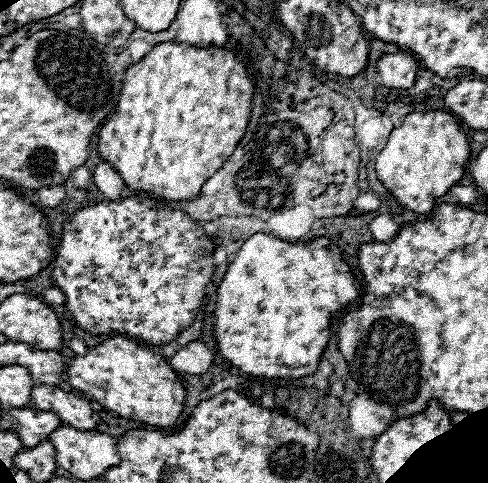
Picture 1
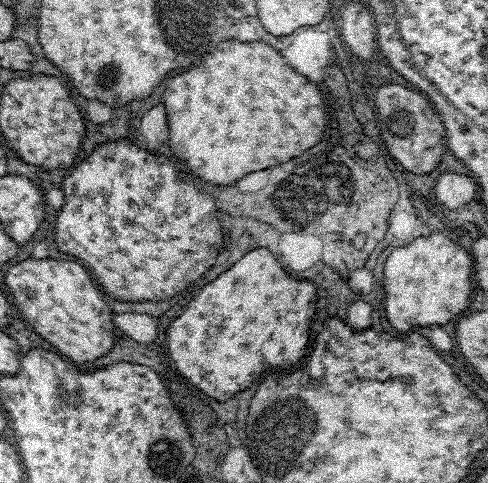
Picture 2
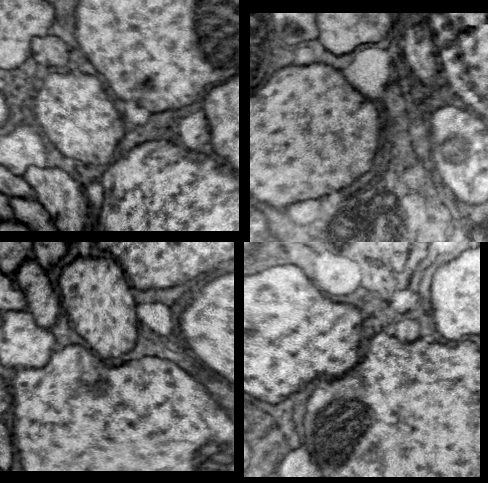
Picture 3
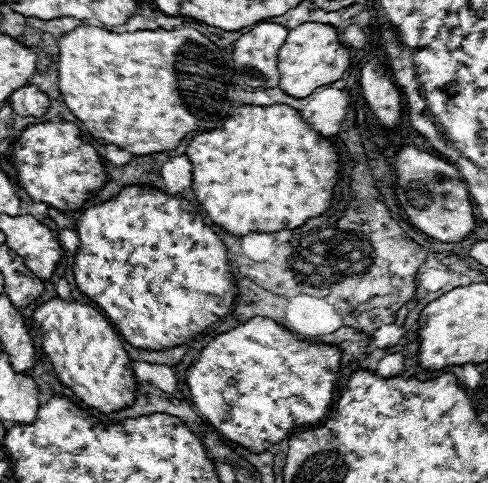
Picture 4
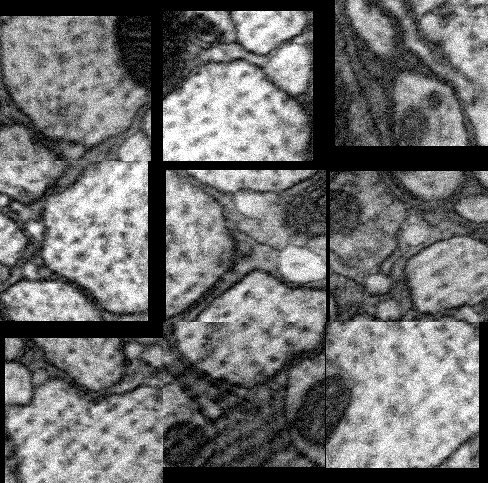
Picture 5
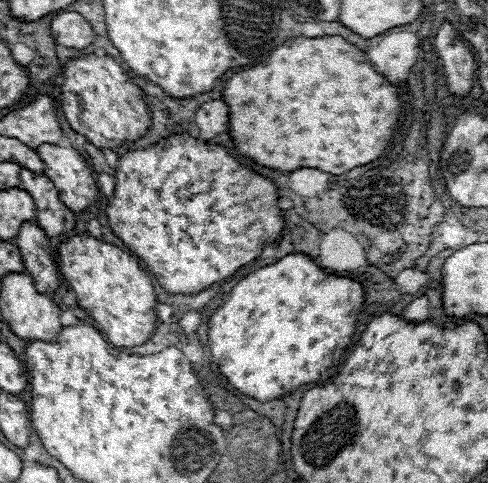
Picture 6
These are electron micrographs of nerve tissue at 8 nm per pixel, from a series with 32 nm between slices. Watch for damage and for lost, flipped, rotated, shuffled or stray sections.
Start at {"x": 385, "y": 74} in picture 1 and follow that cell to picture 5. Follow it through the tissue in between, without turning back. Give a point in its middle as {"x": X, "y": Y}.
{"x": 484, "y": 209}

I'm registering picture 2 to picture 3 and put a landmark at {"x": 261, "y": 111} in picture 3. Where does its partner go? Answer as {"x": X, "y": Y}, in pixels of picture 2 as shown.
{"x": 207, "y": 82}

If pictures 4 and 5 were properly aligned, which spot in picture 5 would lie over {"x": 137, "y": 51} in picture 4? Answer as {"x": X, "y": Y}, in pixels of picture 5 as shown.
{"x": 76, "y": 27}

